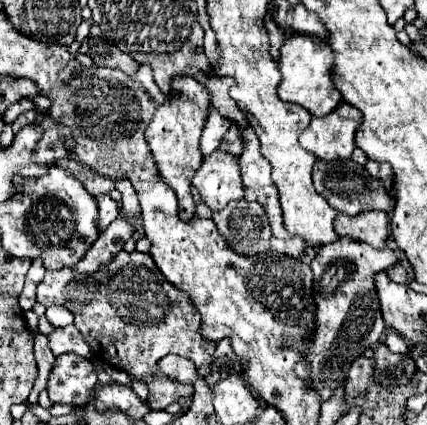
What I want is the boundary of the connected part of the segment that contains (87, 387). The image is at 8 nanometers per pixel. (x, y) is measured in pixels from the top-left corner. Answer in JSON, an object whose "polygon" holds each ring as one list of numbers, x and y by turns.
{"polygon":[[72,352,60,354,48,376,48,396,52,402,82,406,90,398,94,382,98,378,90,360]]}

